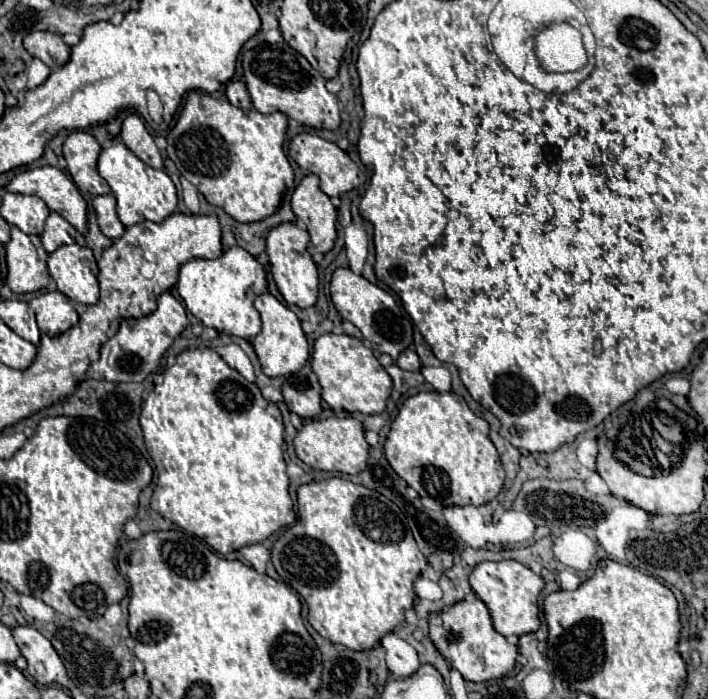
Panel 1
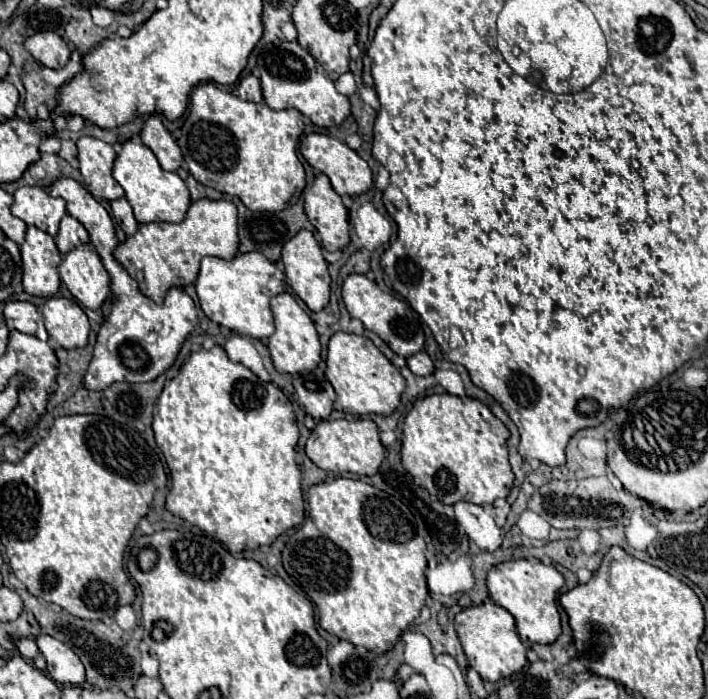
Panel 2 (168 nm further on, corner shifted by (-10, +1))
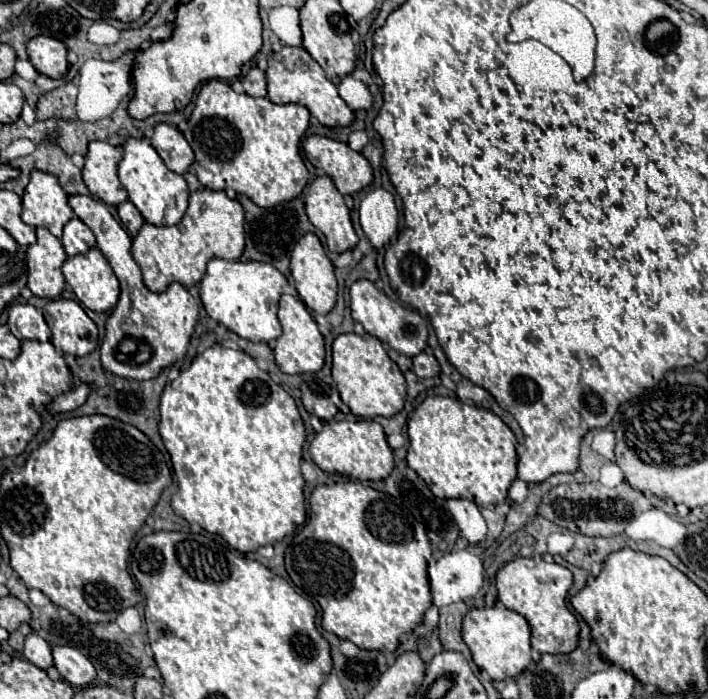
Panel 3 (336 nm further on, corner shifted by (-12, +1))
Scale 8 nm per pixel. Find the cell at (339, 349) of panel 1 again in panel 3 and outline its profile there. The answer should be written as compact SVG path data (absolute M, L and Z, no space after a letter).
M344 333L332 345L332 379L342 401L356 417L392 417L402 411L406 399L406 381L398 365L388 357L382 341L374 335Z

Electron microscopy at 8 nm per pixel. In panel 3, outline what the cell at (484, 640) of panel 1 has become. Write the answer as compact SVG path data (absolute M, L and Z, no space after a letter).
M496 603L494 607L484 607L484 609L470 609L468 615L464 617L462 635L464 635L466 645L472 651L474 663L482 671L486 671L494 681L516 677L532 663L530 625L520 613L506 609L502 603Z

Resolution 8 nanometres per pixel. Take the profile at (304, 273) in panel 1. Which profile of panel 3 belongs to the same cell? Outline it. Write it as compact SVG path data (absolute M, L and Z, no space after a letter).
M306 233L298 241L298 245L294 247L292 259L290 259L290 273L292 273L292 279L296 283L298 295L306 303L308 309L326 315L336 305L338 283L336 283L336 275L334 275L334 265L330 263L320 239L314 233Z

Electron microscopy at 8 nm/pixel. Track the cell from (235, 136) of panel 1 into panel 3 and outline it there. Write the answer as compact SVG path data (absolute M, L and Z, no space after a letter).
M208 81L200 89L196 107L188 119L188 129L184 131L184 137L196 155L194 171L198 181L214 191L230 187L236 193L248 195L260 207L274 207L284 201L296 199L308 183L308 169L300 157L300 141L308 129L308 119L310 113L302 105L276 105L266 97L256 99L246 93L240 95L226 81Z

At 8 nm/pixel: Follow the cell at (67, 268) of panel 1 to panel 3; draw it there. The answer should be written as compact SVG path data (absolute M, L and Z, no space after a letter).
M94 247L86 253L68 257L62 265L62 273L84 307L104 311L116 307L120 285L100 249Z

